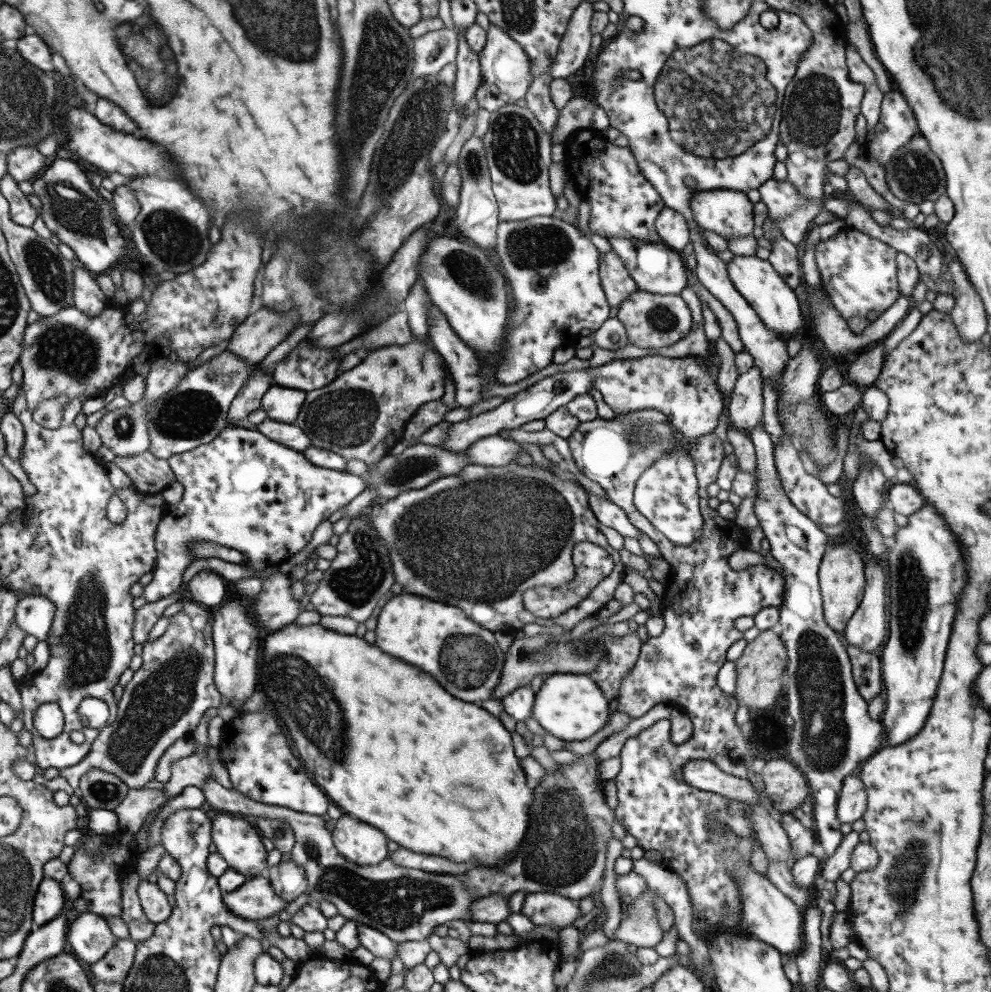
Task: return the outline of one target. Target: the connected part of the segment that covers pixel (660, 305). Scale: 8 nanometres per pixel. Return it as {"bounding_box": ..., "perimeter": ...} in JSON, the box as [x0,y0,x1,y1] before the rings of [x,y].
{"bounding_box":[616,290,692,351],"perimeter":[[[639,290],[623,299],[616,317],[625,327],[629,344],[650,351],[671,346],[689,332],[692,323],[690,310],[678,294],[651,294]]]}

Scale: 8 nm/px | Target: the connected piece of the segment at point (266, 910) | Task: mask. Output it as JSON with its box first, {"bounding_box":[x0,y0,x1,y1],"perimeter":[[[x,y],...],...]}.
{"bounding_box":[221,878,288,920],"perimeter":[[[268,878],[246,879],[239,888],[223,892],[221,899],[233,915],[249,920],[259,920],[281,912],[288,902],[271,889]]]}

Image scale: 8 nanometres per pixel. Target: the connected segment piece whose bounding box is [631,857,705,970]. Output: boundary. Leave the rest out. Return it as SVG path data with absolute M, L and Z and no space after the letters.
M643 857L633 859L632 864L631 871L643 876L646 888L657 892L659 898L663 899L663 902L672 910L677 938L689 946L690 956L686 959L688 967L695 970L705 969L702 964L705 957L702 948L703 940L691 929L691 922L693 922L691 902L683 880L668 868L645 861Z

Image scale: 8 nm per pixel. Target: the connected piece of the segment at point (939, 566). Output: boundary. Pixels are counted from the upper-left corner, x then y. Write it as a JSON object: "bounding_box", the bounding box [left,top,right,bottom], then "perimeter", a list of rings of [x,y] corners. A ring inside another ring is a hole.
{"bounding_box":[879,502,966,746],"perimeter":[[[924,502],[921,508],[915,510],[913,514],[909,514],[909,516],[907,516],[907,524],[901,526],[901,528],[897,528],[897,532],[893,534],[893,537],[887,540],[888,547],[882,556],[882,560],[887,570],[887,607],[889,608],[889,630],[887,630],[887,632],[889,632],[889,634],[887,634],[887,642],[885,642],[883,649],[879,651],[882,685],[885,690],[885,695],[883,696],[885,708],[883,708],[879,716],[879,721],[881,726],[883,726],[883,736],[886,738],[884,745],[886,746],[899,746],[899,744],[903,744],[903,742],[907,742],[907,740],[914,738],[915,734],[923,728],[925,718],[927,718],[927,714],[929,714],[929,710],[931,710],[931,704],[934,700],[940,674],[943,670],[942,664],[944,656],[946,655],[947,643],[949,642],[949,635],[951,634],[951,624],[954,620],[957,601],[959,601],[958,595],[966,580],[966,573],[958,542],[959,540],[955,538],[955,534],[949,530],[949,526],[943,522],[943,518],[935,512],[935,508],[933,508],[929,502]]]}

